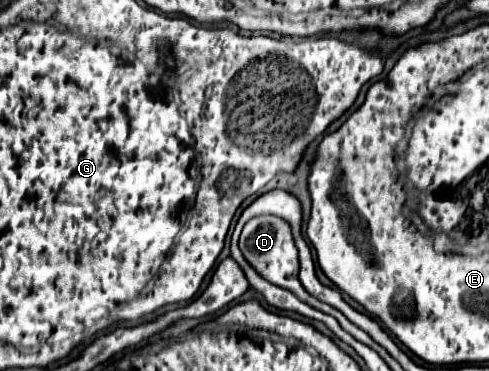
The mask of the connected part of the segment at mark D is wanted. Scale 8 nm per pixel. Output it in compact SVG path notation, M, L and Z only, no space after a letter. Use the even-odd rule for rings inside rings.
M272 216L252 218L252 220L244 226L244 230L242 230L242 234L240 234L240 250L242 250L244 258L248 260L248 264L250 264L264 280L268 280L268 282L272 282L272 284L276 284L276 286L280 286L280 288L286 288L286 290L294 292L302 302L310 304L312 308L318 308L320 312L326 312L326 314L334 316L334 318L340 322L340 326L342 326L348 334L352 334L356 340L362 340L362 336L368 336L364 330L360 330L360 328L354 326L352 322L344 322L344 314L340 314L336 308L332 308L332 306L328 306L328 304L324 304L324 302L312 298L312 296L304 290L304 286L302 286L300 280L298 280L298 250L296 250L294 240L292 240L290 226L288 226L282 218L272 218Z

